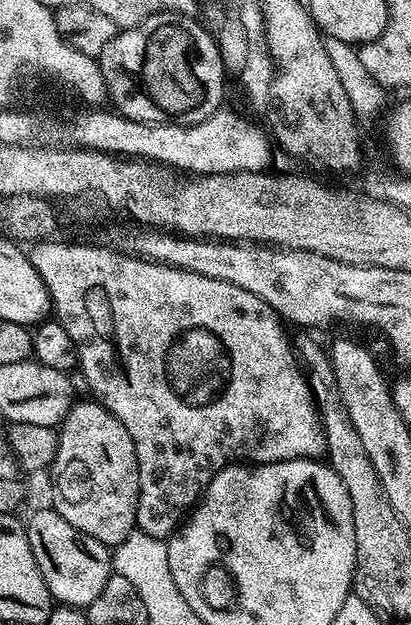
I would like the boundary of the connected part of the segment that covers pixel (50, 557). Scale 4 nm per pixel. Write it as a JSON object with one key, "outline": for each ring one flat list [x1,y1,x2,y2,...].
{"outline":[[36,509,29,514,30,518,25,518,24,524,26,527,26,534,28,535,28,543,32,547,32,555,36,559,36,567,40,567,40,575,44,579,44,583,48,587,51,598,55,602,68,605,71,607,85,607,92,603,92,599,96,599,96,595,100,595,100,591,104,591,104,583,108,583,110,574,112,572,112,553,107,545,100,543,96,539,92,539,92,535,84,535,84,531,76,531,76,527,72,527,72,523,68,523,68,519,64,519,59,515,55,509]]}

